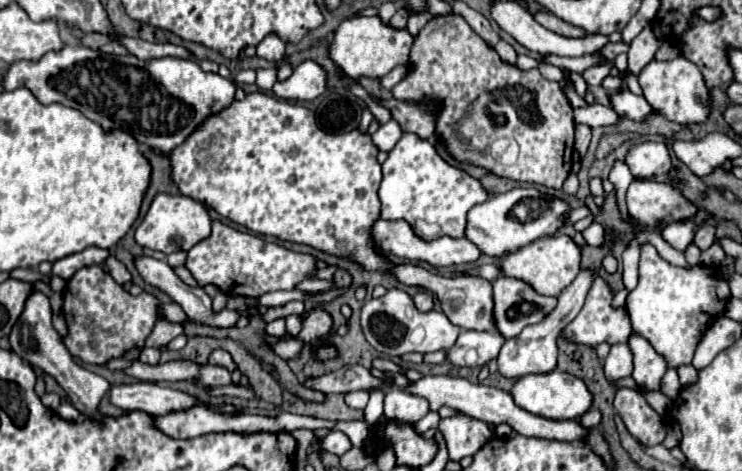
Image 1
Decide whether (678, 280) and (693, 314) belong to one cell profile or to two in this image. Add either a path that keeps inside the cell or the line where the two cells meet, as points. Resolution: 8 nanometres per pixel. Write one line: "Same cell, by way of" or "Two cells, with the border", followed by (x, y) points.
Same cell, by way of (681, 291)

